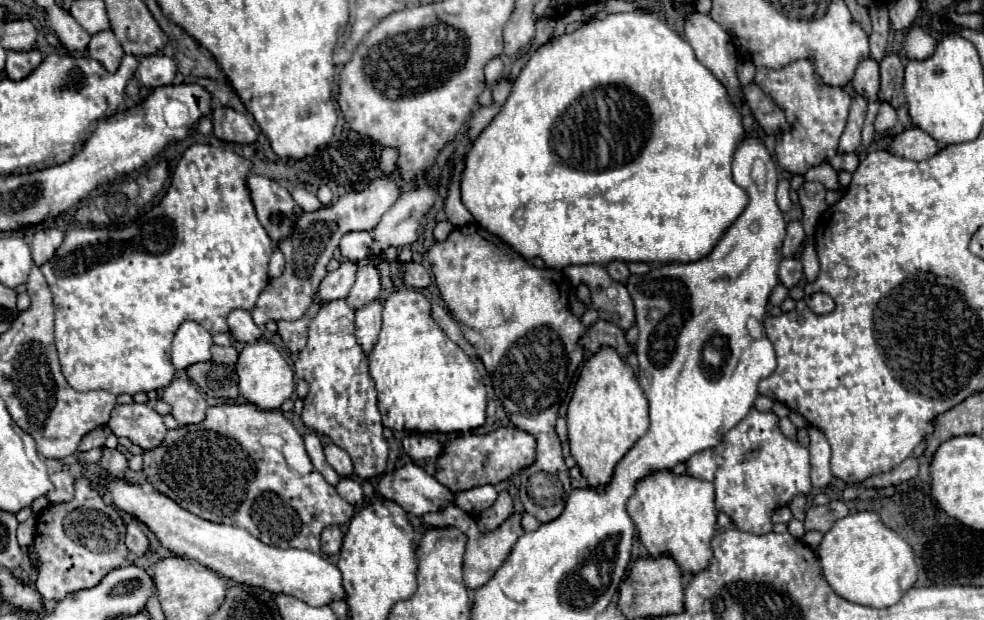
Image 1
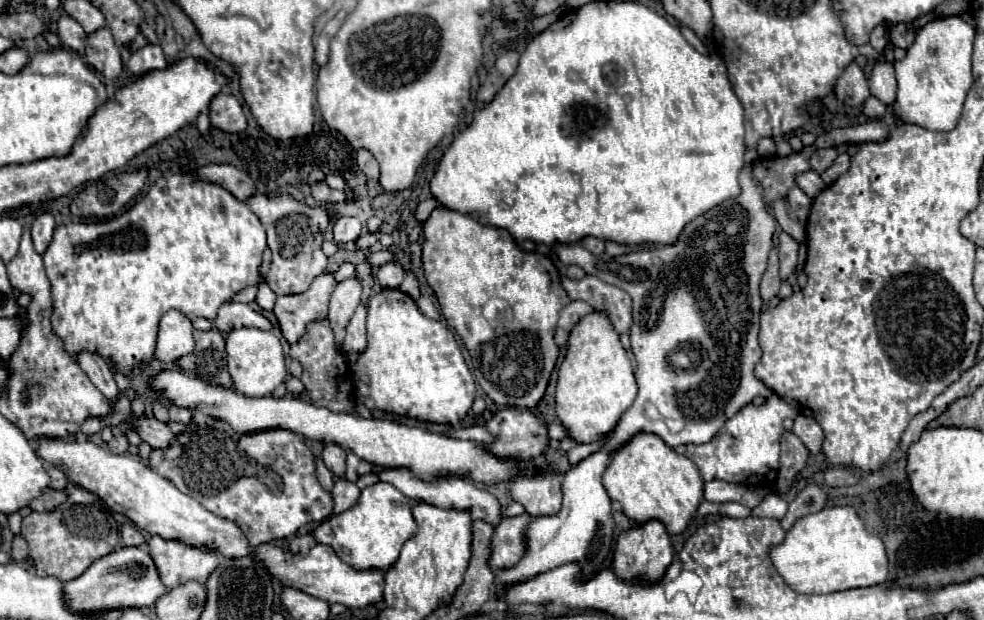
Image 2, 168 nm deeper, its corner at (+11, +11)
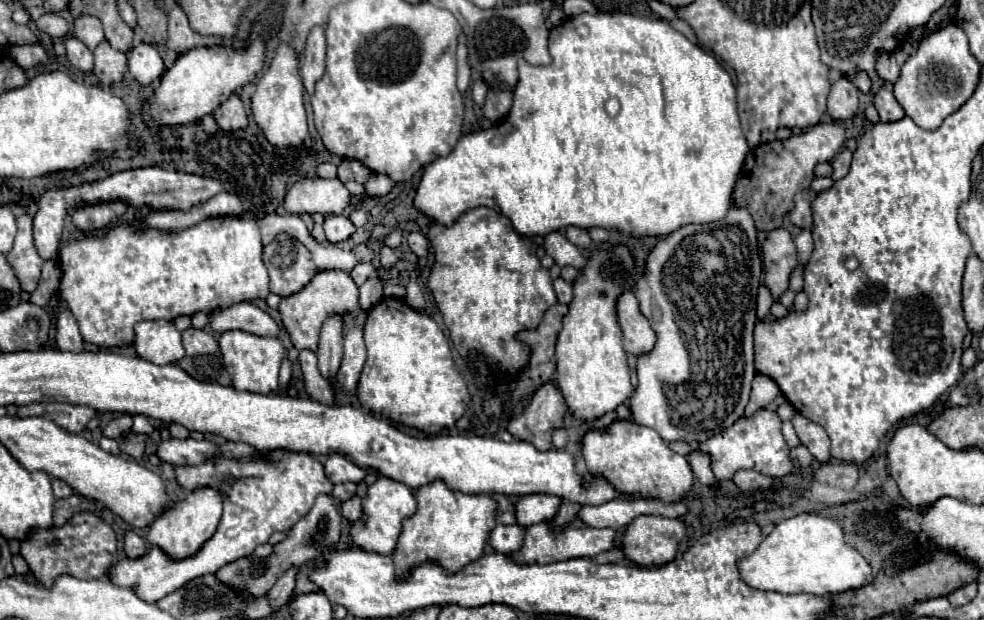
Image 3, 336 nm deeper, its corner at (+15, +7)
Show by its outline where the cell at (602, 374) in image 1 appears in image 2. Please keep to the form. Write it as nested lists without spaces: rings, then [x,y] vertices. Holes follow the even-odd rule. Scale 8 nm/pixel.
[[[593,311],[589,317],[581,317],[581,321],[569,333],[567,355],[559,367],[555,391],[557,415],[563,421],[565,429],[579,443],[591,443],[607,431],[615,429],[625,409],[633,403],[635,395],[637,383],[629,357],[607,313]]]

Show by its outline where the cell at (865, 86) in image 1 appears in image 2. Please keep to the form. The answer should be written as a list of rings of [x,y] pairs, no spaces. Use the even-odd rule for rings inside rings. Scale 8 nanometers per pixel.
[[[851,63],[843,71],[843,75],[837,79],[835,95],[839,101],[843,101],[845,105],[851,105],[851,107],[859,107],[865,103],[865,99],[871,93],[869,93],[869,85],[867,85],[867,79],[865,79],[861,67]]]

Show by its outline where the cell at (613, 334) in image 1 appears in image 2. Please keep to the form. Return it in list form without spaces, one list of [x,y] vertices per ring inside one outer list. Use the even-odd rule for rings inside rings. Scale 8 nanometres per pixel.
[[[571,301],[569,305],[565,305],[565,309],[561,309],[559,323],[557,323],[557,331],[555,331],[555,343],[559,347],[565,347],[567,345],[569,331],[587,313],[593,313],[593,307],[589,303],[585,303],[585,301]]]

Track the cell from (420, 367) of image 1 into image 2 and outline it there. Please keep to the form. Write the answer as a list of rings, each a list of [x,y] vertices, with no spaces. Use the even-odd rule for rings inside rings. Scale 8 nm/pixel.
[[[381,289],[369,299],[367,339],[369,345],[353,367],[355,395],[367,409],[379,409],[393,415],[405,415],[441,425],[457,425],[467,415],[475,399],[475,381],[465,363],[465,357],[447,325],[425,317],[407,293],[399,289]]]

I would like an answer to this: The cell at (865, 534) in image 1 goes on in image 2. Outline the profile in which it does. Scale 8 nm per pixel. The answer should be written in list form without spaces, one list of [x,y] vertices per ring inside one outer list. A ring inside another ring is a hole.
[[[825,507],[795,521],[781,545],[769,547],[769,559],[797,593],[833,593],[887,581],[889,561],[879,537],[865,531],[853,507]]]

